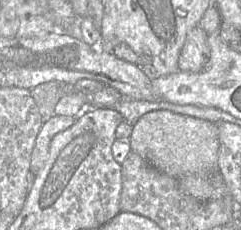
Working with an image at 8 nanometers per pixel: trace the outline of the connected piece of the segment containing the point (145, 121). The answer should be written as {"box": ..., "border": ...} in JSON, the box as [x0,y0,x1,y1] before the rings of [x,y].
{"box":[129,110,225,201],"border":[[[155,110],[141,116],[133,125],[129,143],[131,152],[140,155],[160,172],[176,178],[187,194],[202,201],[225,194],[225,184],[218,170],[219,134],[215,123],[168,110]]]}

